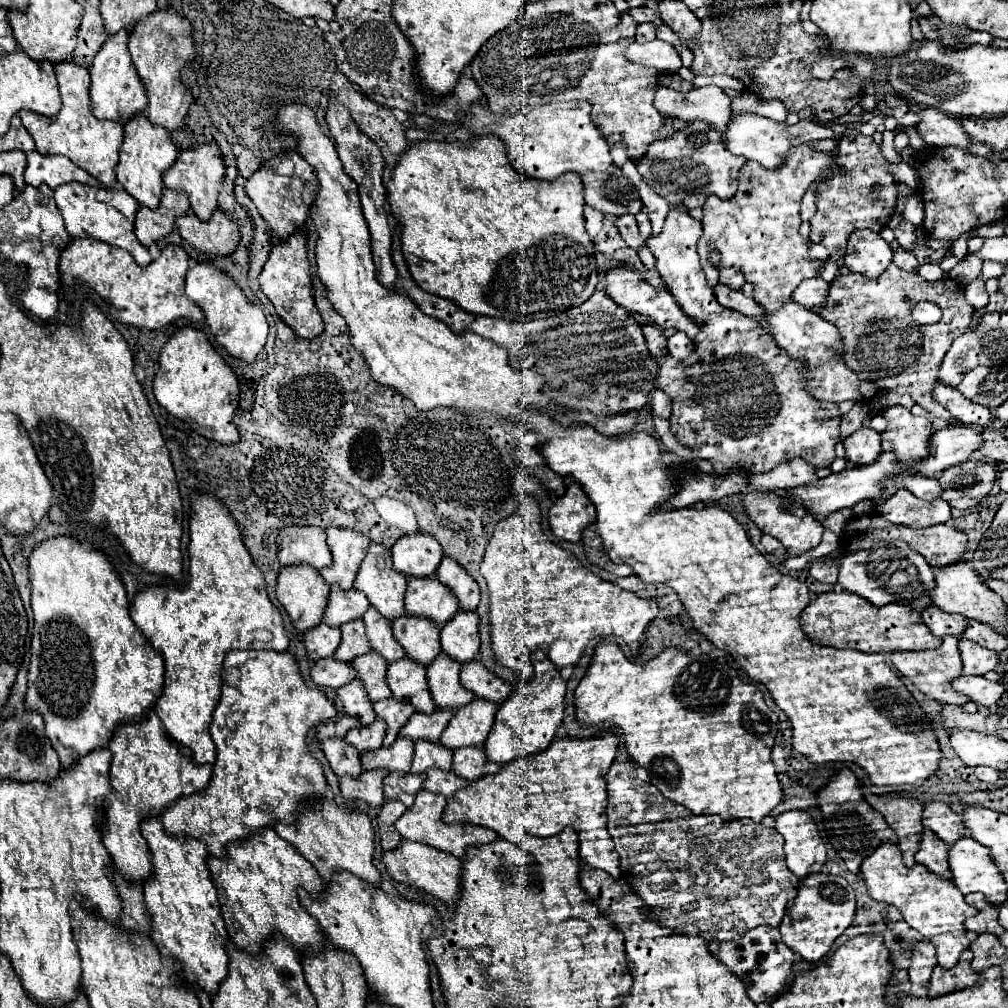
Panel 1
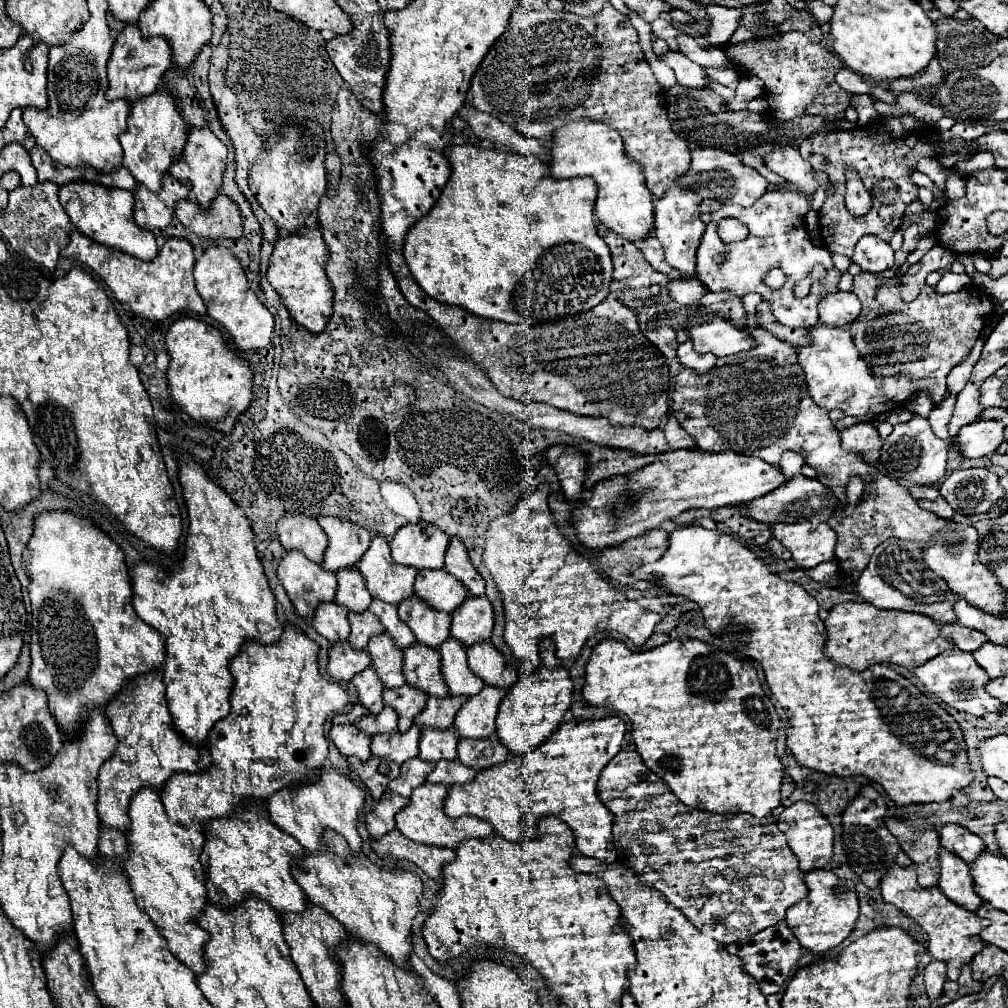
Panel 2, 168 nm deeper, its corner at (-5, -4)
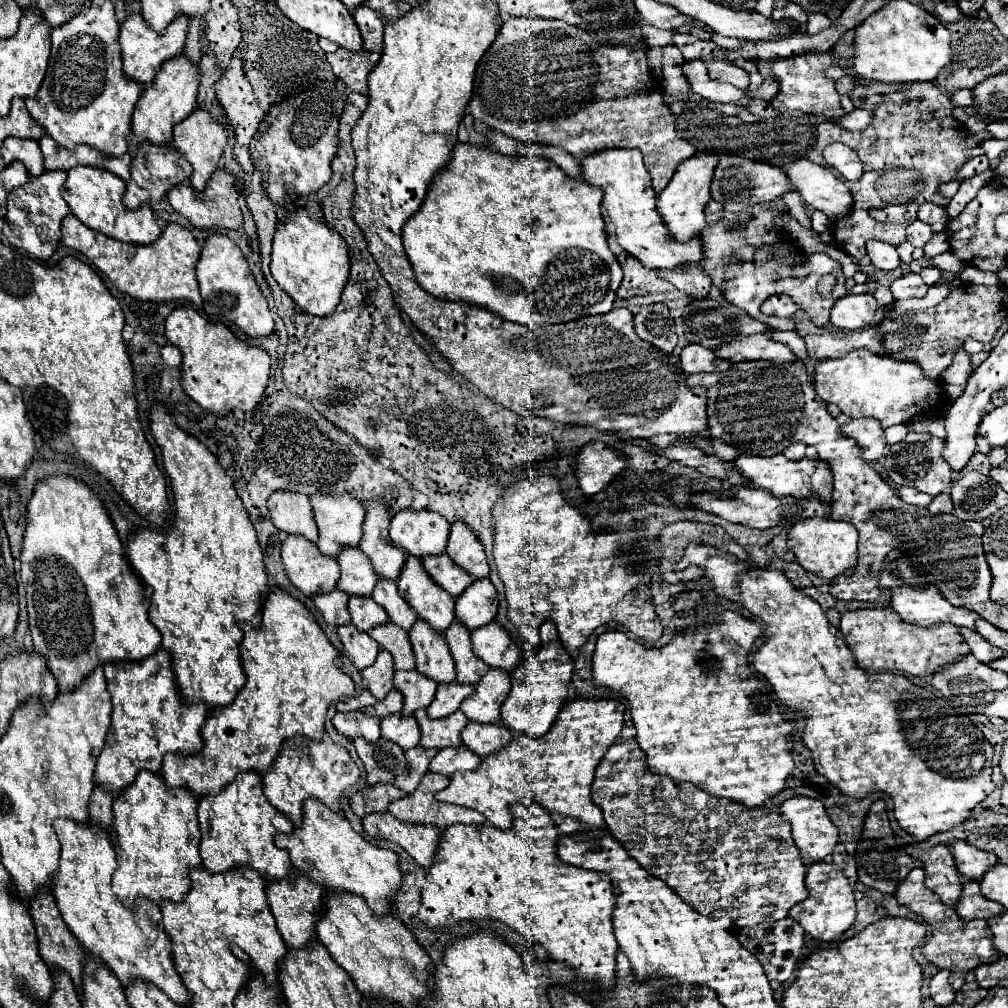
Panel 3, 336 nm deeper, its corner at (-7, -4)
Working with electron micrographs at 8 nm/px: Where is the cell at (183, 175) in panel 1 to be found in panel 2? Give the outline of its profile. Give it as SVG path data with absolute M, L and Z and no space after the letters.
M195 127L187 135L187 143L183 147L182 157L169 167L169 173L179 181L189 181L195 201L203 209L207 209L211 199L215 199L215 195L221 191L225 159L227 159L227 147L213 135L213 131L207 127L203 127L203 129Z

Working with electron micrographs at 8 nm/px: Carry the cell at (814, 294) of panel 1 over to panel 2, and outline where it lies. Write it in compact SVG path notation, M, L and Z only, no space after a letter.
M835 293L827 295L819 303L819 319L825 325L849 325L853 323L861 313L861 301L857 299L855 293Z

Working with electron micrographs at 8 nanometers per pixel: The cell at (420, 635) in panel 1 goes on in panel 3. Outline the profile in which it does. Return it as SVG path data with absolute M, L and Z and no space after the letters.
M407 557L403 573L397 581L399 595L409 603L419 619L443 633L455 621L455 599L435 585L423 571L421 561Z

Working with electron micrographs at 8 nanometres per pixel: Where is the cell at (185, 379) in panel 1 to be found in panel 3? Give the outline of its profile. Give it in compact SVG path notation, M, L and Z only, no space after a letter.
M177 307L165 321L165 335L181 355L181 387L205 411L227 415L233 409L253 411L269 379L269 355L261 347L239 341L223 323L211 323L193 307Z

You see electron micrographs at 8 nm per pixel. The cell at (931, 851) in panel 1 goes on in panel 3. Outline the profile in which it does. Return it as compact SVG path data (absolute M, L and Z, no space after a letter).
M965 881L961 899L955 905L961 919L989 919L1003 913L1003 907L981 895L977 881Z

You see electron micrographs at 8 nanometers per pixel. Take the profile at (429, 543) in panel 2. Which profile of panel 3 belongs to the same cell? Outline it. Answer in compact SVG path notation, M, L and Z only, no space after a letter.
M405 509L391 517L391 541L409 555L441 555L449 539L449 523L433 511Z

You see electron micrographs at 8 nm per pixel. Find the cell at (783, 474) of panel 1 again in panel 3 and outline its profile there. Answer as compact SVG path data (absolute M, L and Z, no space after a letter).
M801 442L793 443L784 449L782 454L790 460L799 460L805 456L806 447Z

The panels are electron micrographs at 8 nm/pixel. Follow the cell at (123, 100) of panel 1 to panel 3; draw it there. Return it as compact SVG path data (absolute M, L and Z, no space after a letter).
M133 13L131 17L127 17L121 23L121 31L119 31L123 75L127 79L133 79L133 81L139 81L139 83L151 83L165 61L173 59L175 55L181 55L183 45L185 45L185 35L187 35L187 19L185 17L177 17L165 29L165 33L155 33L149 25L143 23L139 13Z

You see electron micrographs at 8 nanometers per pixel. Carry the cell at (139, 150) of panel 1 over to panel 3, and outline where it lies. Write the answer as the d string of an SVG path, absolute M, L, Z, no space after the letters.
M183 55L173 57L167 63L163 63L163 67L155 75L153 83L149 87L145 87L143 95L139 97L139 101L135 105L131 131L127 135L129 151L133 153L145 141L151 141L155 145L171 145L173 127L195 111L197 85L199 85L199 69L193 63L189 63Z

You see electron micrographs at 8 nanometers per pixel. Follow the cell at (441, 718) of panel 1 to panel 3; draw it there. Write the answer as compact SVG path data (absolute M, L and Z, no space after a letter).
M455 681L453 683L441 683L437 687L433 703L427 707L427 715L431 719L443 719L443 717L453 715L459 709L461 701L465 701L473 691L475 691L473 685L459 685Z

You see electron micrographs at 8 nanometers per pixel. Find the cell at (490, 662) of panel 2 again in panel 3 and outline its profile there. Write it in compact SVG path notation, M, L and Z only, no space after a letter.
M489 623L479 631L471 631L471 645L473 653L493 669L511 673L513 667L521 663L519 647L511 641L503 627L497 627L497 623Z

